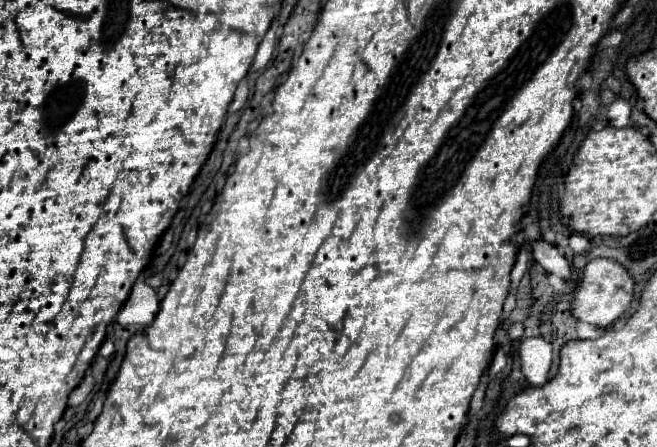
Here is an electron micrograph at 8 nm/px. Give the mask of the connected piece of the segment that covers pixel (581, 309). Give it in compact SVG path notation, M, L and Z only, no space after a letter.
M593 259L585 267L585 275L579 289L575 291L571 311L579 321L593 323L599 327L609 327L629 309L629 303L633 301L633 289L635 289L635 279L619 261Z

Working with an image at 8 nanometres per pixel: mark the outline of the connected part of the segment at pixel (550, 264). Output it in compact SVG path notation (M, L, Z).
M535 241L533 243L533 257L547 273L557 275L565 281L571 279L571 267L569 267L567 259L563 257L563 253L555 245L549 245L547 241Z

